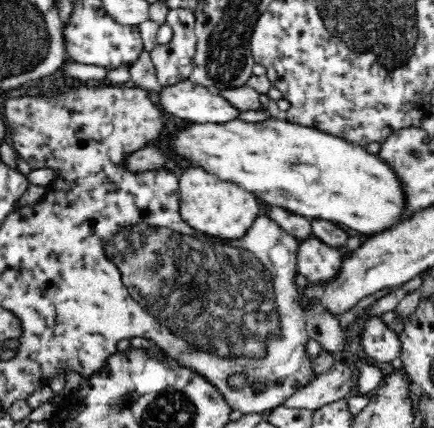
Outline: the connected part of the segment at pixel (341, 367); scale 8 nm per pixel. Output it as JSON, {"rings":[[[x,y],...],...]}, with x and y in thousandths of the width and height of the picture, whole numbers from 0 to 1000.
{"rings":[[[788,839],[774,841],[756,869],[735,874],[714,897],[684,909],[652,946],[724,960],[747,944],[795,930],[818,897],[806,848]]]}

